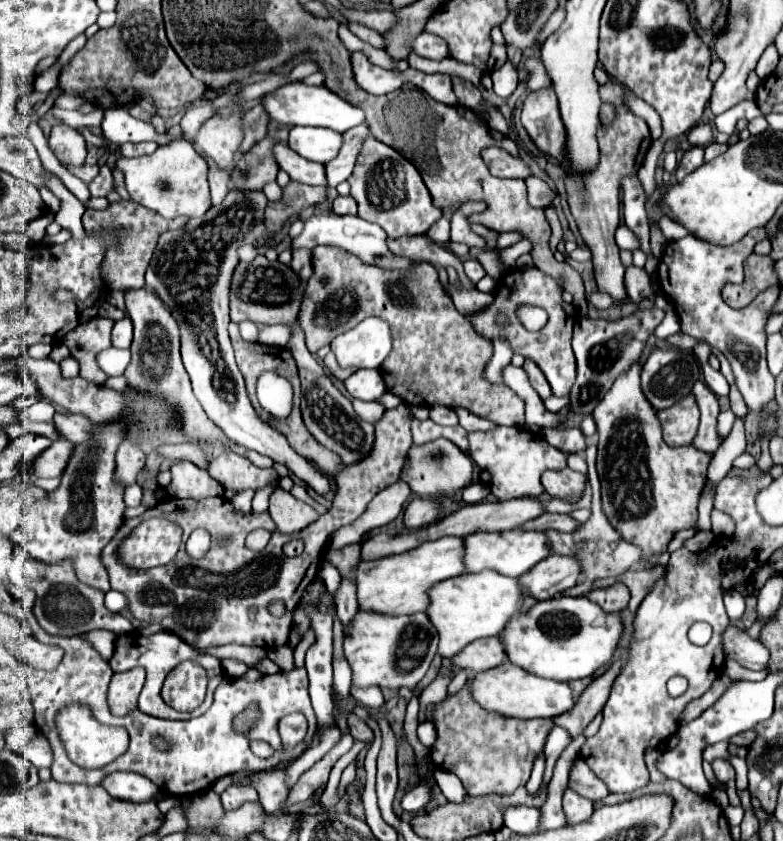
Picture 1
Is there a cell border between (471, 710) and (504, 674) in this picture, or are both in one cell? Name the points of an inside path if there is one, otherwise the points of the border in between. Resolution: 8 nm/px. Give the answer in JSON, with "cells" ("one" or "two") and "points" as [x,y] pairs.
{"cells":"two","points":[[470,684],[473,699],[476,699],[479,705],[482,705],[485,709],[496,711],[501,715],[505,715],[505,717],[524,720],[552,718]]}

